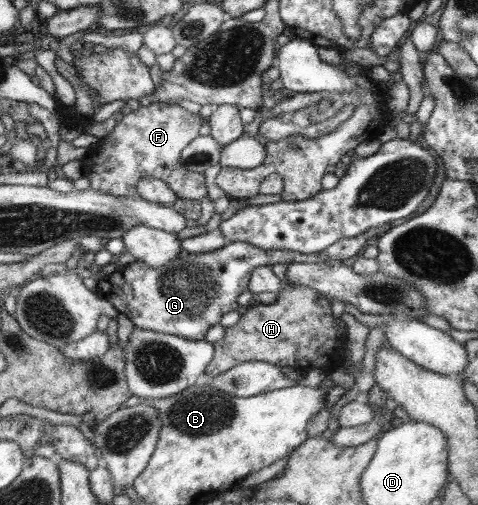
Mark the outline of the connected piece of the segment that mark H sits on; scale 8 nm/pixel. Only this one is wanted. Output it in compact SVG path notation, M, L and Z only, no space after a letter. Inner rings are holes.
M288 283L288 288L281 288L273 304L253 302L235 325L226 327L225 338L213 343L216 358L206 373L222 374L242 362L267 362L296 368L304 374L321 366L328 375L329 368L342 364L347 328L345 335L337 331L327 296L315 288Z

